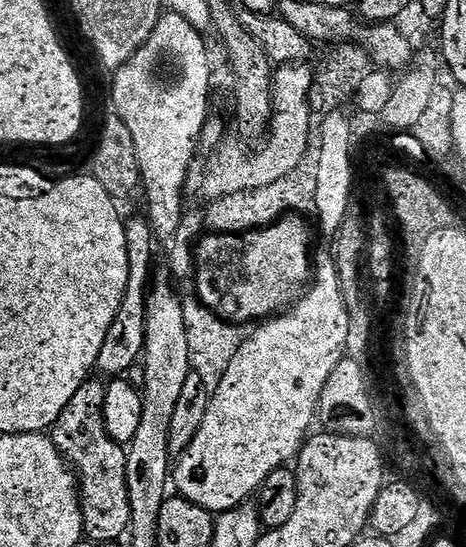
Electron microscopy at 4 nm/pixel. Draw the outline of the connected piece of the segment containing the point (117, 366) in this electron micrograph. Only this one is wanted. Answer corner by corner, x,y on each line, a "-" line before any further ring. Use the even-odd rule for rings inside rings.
142,216
125,220
125,241
128,243
129,281
121,301
120,311
113,320
112,327
105,336
104,346
100,349
97,370
108,377
120,377
139,362
146,345
146,295
150,286
150,265
154,257
156,237
153,226

